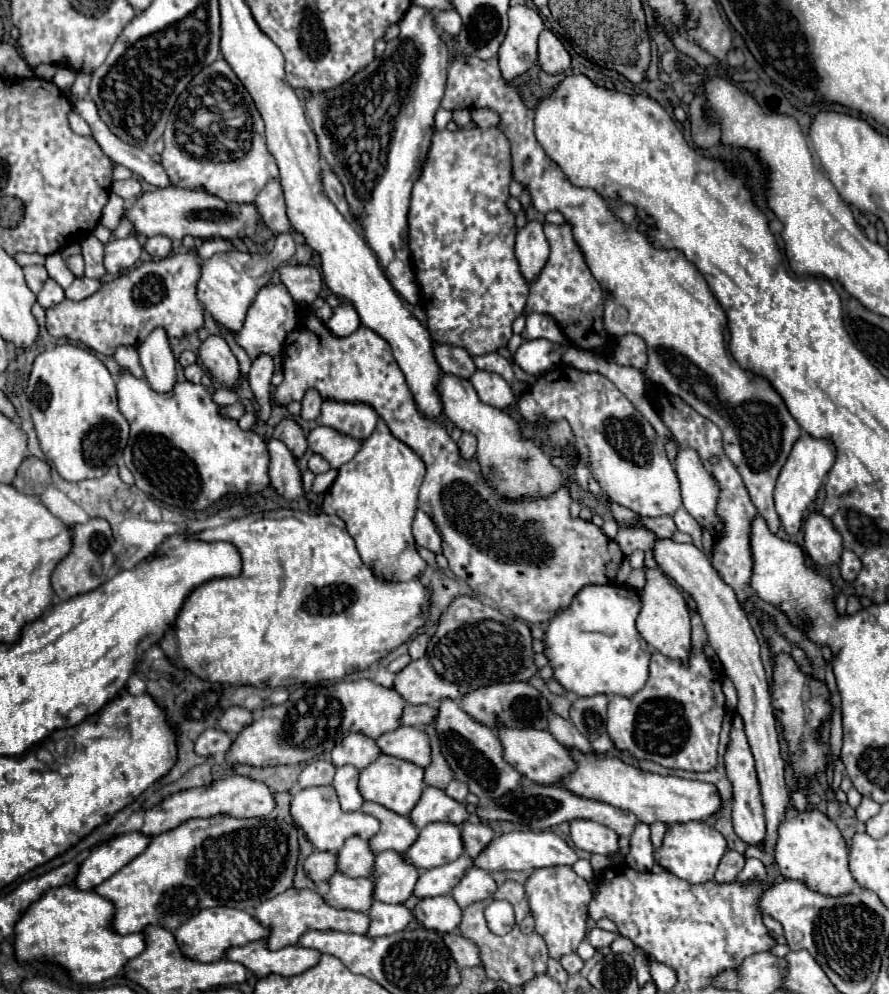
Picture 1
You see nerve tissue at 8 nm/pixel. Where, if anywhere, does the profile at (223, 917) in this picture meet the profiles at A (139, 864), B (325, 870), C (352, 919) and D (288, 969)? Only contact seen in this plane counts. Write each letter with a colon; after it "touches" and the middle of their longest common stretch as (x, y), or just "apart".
A: touches (212, 907)
B: apart
C: touches (261, 924)
D: touches (242, 946)

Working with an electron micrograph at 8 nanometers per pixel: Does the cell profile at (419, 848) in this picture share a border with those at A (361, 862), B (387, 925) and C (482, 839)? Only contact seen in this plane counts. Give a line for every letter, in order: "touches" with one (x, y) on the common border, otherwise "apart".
A: apart
B: apart
C: touches (461, 838)

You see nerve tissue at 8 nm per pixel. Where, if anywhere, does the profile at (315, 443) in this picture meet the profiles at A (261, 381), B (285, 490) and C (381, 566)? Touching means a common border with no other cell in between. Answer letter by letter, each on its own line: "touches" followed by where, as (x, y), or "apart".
A: apart
B: apart
C: touches (352, 456)

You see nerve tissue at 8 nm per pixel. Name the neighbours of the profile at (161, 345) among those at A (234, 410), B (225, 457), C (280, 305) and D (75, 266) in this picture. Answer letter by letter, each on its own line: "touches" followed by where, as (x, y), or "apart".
A: apart
B: touches (157, 391)
C: apart
D: apart

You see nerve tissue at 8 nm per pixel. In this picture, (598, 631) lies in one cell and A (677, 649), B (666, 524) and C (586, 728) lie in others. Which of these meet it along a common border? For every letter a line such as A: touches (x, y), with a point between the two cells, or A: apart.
A: touches (635, 622)
B: apart
C: touches (591, 695)

